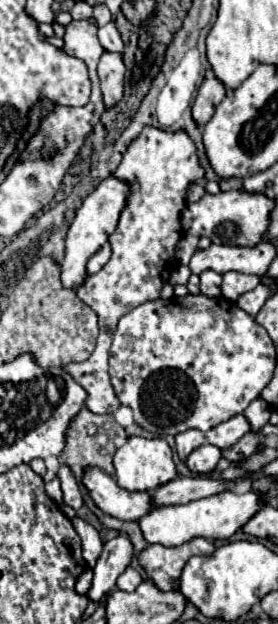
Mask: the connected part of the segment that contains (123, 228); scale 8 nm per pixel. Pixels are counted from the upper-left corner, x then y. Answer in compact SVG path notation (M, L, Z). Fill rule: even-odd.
M147 126L131 142L113 176L129 184L129 202L121 212L117 230L109 236L109 262L95 276L87 276L87 280L77 288L77 296L91 306L99 318L97 346L85 362L65 366L67 374L71 374L73 380L87 392L85 408L93 414L113 414L121 406L107 372L111 336L117 330L121 316L161 296L163 284L177 268L175 246L181 238L179 216L185 208L185 192L189 184L205 176L205 170L197 160L193 140L185 132L165 132Z

